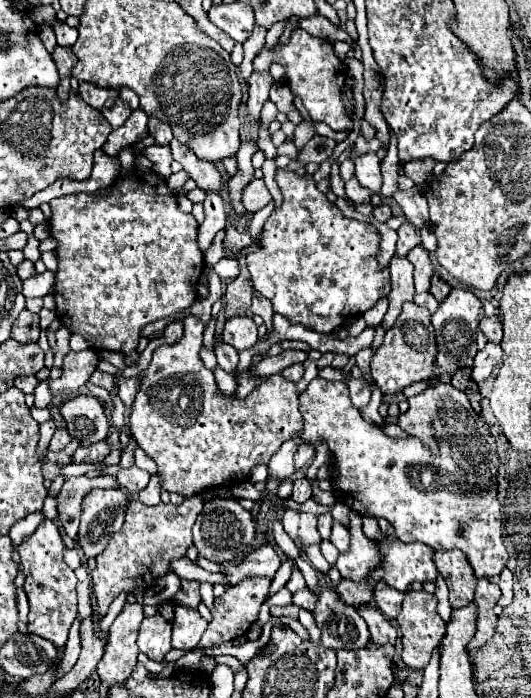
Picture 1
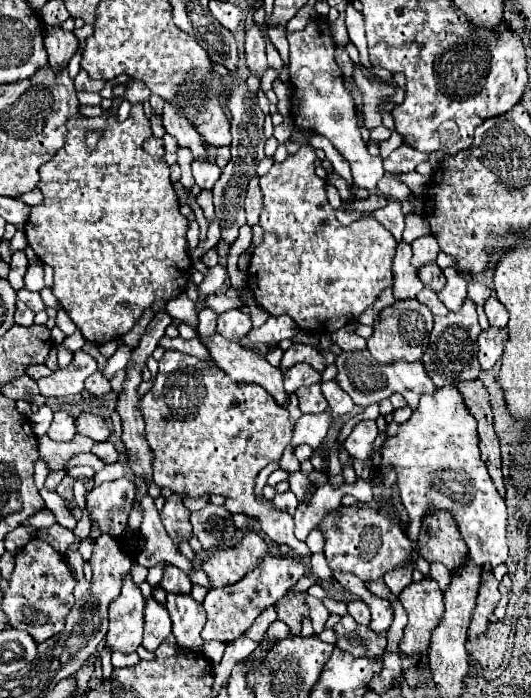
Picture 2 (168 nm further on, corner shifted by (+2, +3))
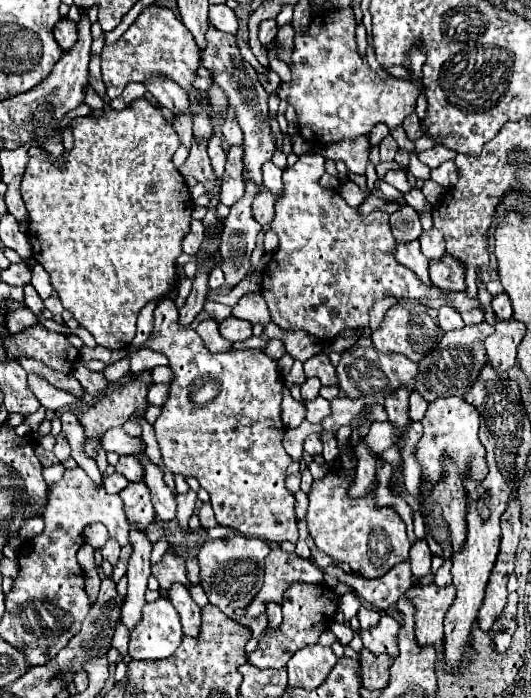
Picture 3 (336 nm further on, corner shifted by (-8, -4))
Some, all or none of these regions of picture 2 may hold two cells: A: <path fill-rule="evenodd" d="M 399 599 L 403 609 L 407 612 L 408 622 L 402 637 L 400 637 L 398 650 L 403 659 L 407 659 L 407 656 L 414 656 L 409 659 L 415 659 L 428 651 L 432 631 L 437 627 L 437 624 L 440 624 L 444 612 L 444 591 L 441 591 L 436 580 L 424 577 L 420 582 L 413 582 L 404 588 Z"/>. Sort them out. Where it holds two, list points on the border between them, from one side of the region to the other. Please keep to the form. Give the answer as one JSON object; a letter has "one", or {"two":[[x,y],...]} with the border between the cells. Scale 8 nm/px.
{"A":"one"}

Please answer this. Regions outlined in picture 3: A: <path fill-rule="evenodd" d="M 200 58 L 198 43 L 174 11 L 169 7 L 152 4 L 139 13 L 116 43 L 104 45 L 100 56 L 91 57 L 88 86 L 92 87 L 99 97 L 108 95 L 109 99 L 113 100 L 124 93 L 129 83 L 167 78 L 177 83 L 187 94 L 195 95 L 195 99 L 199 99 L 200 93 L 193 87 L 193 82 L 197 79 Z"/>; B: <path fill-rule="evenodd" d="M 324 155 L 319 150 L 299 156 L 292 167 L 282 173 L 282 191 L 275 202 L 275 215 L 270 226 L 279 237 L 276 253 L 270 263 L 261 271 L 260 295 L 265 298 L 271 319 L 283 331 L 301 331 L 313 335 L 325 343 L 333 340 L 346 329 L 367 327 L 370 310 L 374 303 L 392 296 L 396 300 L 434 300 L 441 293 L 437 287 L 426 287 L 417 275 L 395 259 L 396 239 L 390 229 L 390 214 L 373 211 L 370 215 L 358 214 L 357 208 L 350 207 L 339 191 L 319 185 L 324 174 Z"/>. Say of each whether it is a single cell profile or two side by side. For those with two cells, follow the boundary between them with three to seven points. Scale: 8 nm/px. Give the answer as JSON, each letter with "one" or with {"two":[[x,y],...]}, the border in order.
{"A":{"two":[[100,56],[101,79],[107,94]]},"B":"one"}

